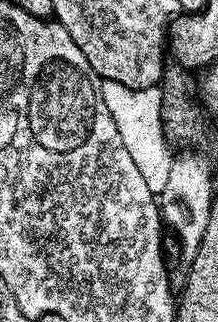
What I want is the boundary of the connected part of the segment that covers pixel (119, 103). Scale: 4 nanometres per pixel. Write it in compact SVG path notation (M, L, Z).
M103 80L99 82L99 91L105 100L105 108L109 108L117 124L117 132L125 148L129 148L129 156L133 156L133 164L137 164L137 172L141 172L141 176L145 176L145 184L149 184L149 192L162 195L165 183L169 181L169 164L173 150L162 132L160 87L150 86L134 90L125 88L125 84Z

